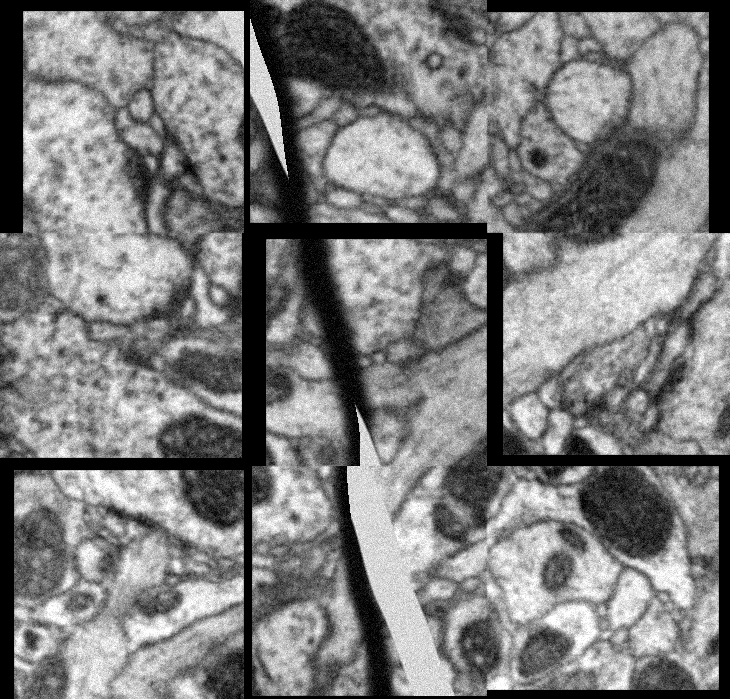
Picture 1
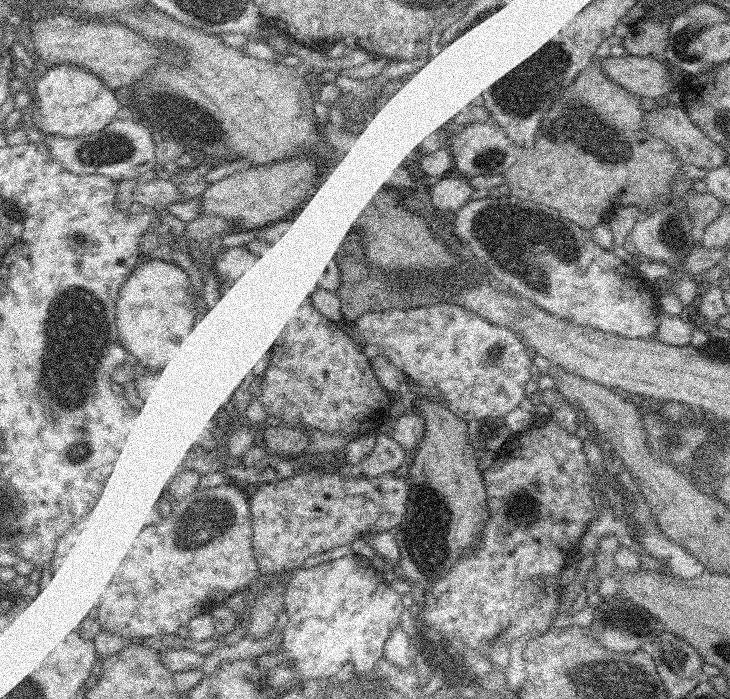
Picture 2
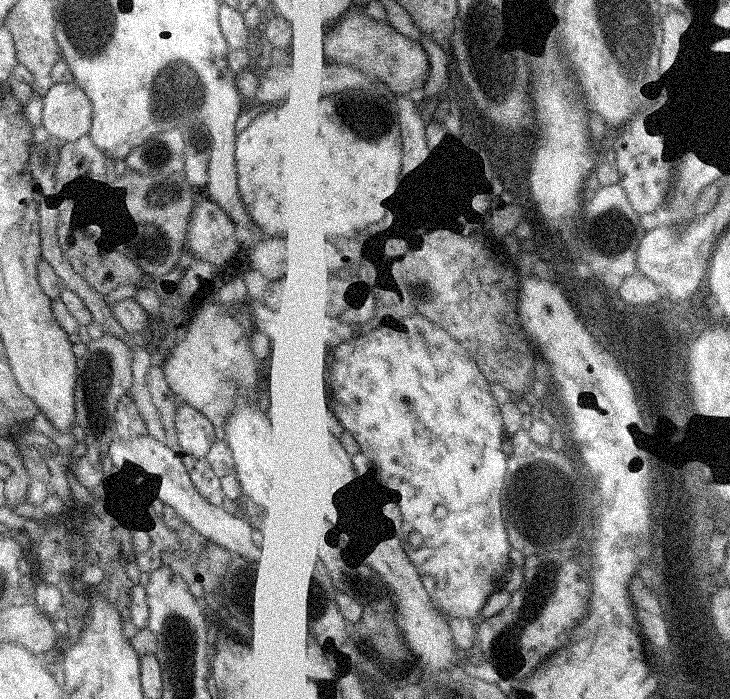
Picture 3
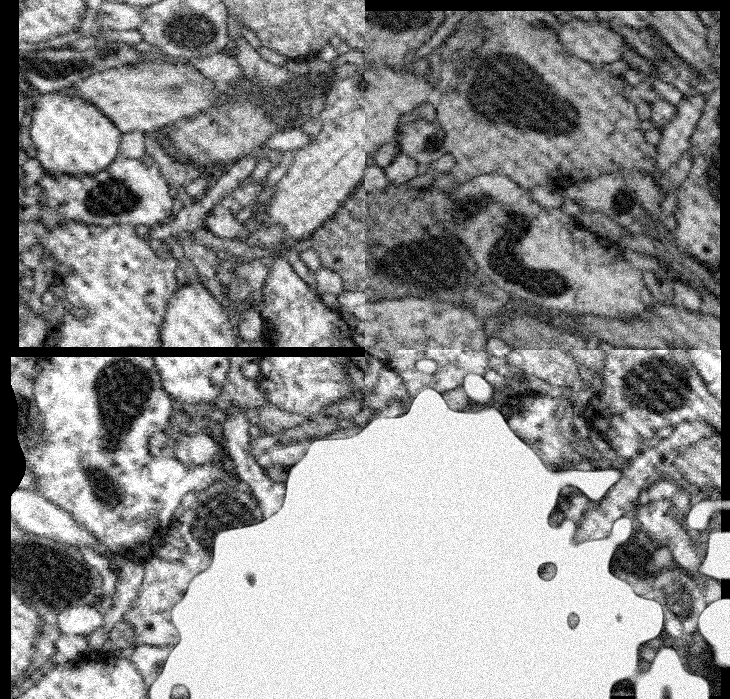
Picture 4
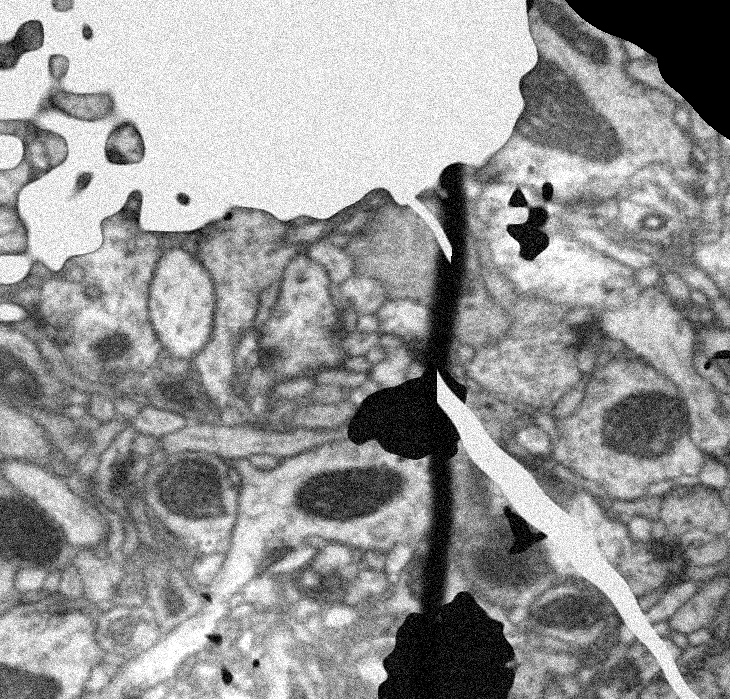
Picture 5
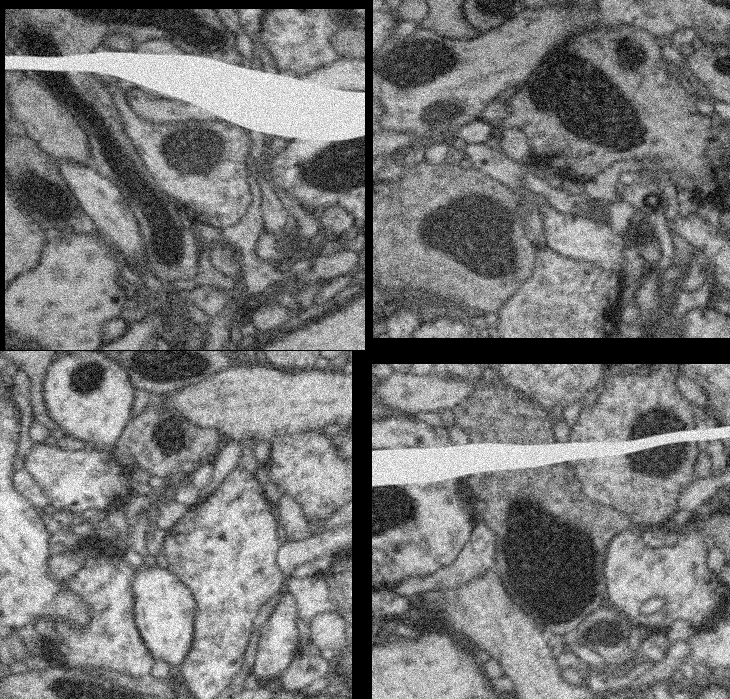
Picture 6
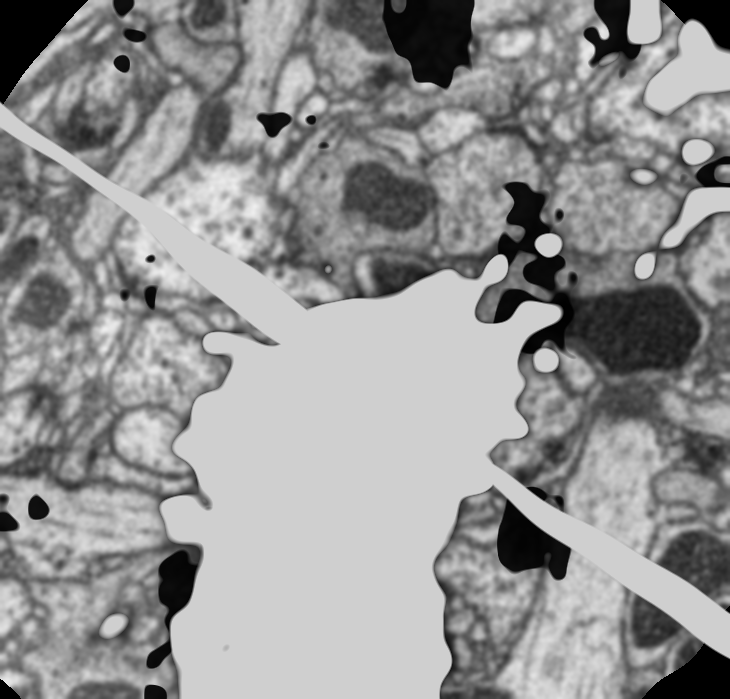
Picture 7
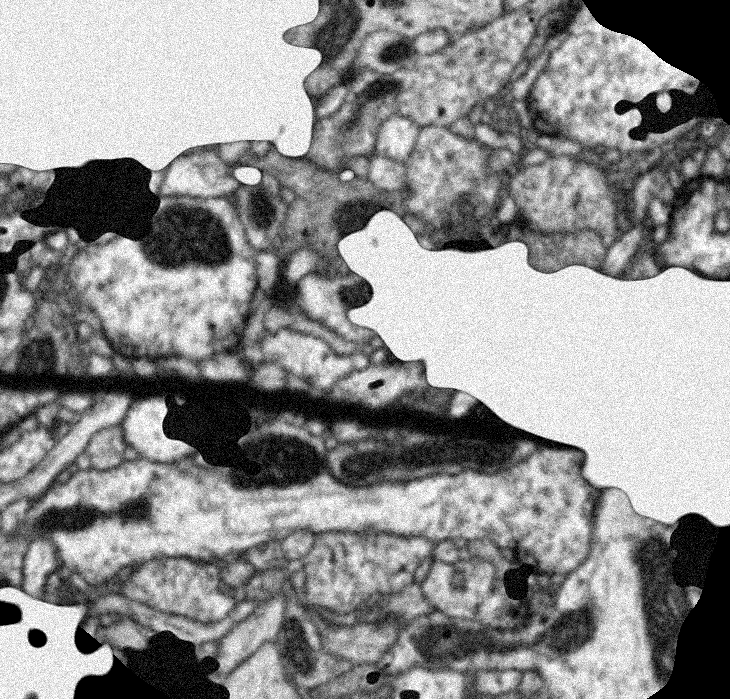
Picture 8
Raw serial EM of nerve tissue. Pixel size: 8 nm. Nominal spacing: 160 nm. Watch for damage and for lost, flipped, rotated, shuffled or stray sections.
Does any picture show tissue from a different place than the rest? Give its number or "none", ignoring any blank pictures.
3

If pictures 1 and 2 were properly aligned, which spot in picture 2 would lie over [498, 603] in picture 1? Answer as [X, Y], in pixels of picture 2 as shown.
[635, 194]

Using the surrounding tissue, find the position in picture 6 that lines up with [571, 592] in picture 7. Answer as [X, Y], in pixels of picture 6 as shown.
[348, 342]

